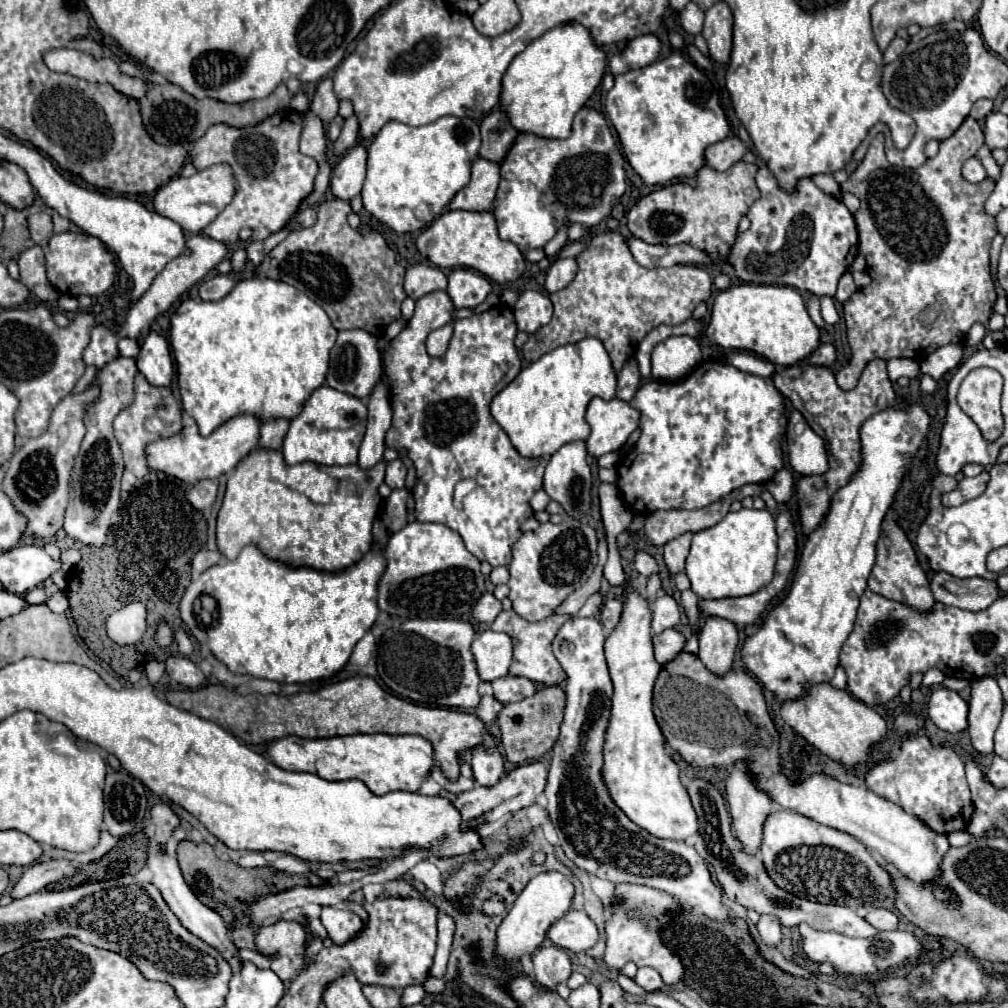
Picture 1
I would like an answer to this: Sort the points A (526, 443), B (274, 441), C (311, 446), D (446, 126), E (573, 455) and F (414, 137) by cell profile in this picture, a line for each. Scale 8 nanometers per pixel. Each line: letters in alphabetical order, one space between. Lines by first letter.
A
B
C
D F
E

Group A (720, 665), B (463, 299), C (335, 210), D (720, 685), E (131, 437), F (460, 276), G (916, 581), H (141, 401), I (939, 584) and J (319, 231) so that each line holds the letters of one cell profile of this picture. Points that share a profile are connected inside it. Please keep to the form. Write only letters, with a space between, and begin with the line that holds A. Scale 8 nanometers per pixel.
A
B F
C J
D
E H
G
I

